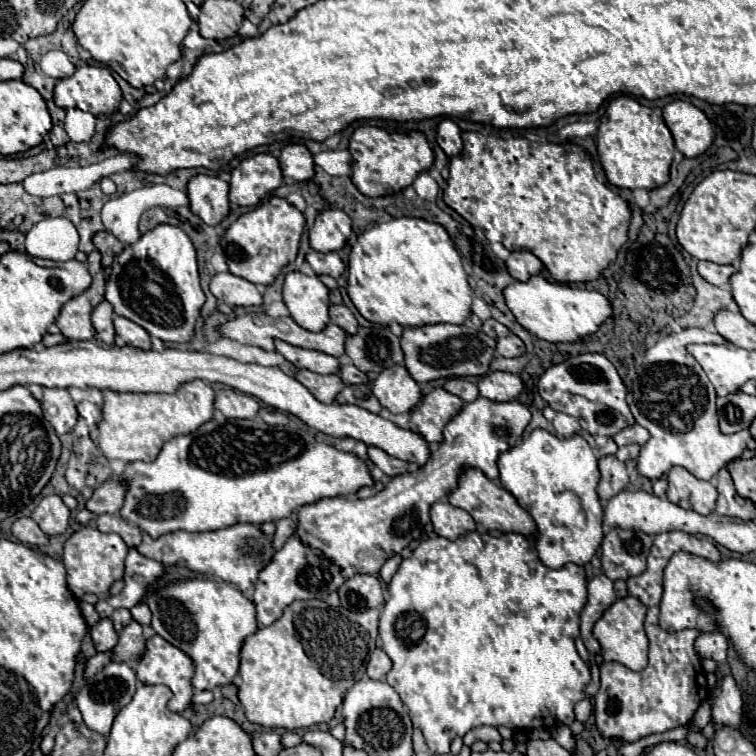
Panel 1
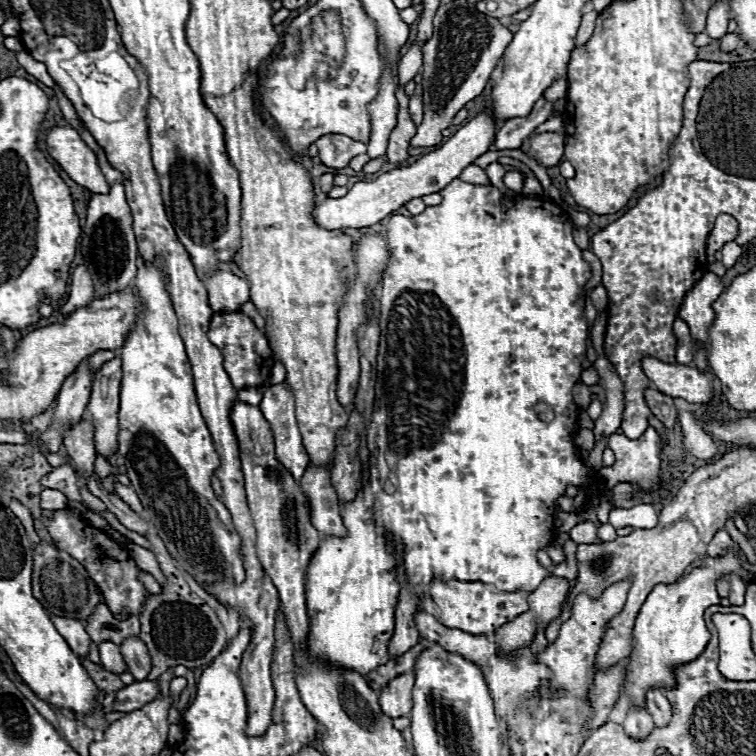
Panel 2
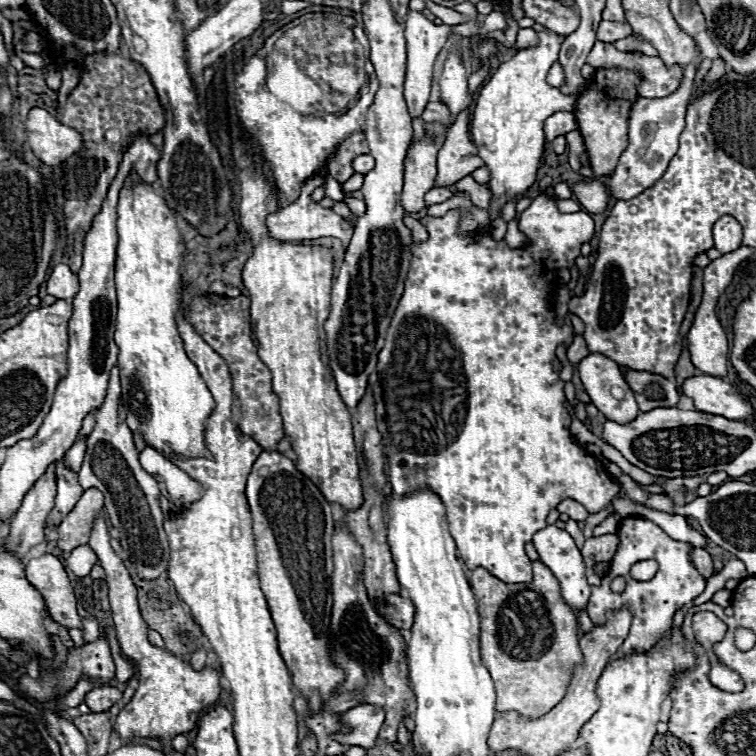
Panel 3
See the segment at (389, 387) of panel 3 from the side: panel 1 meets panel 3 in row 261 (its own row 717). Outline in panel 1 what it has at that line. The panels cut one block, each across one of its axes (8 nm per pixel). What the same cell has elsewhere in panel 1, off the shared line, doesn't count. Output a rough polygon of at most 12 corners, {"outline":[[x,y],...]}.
{"outline":[[478,530],[388,584],[388,684],[432,754],[572,726],[584,568]]}

